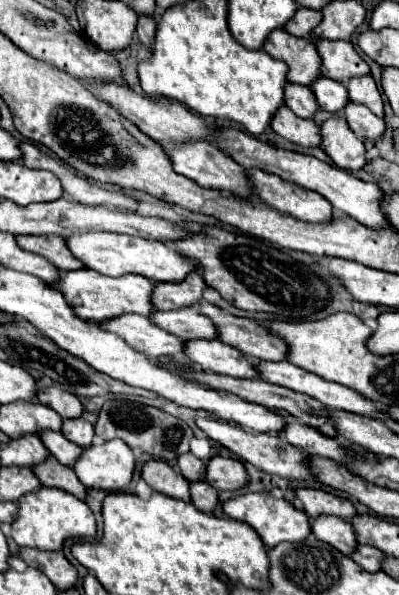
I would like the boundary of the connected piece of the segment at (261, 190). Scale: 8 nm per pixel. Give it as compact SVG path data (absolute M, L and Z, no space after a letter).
M249 169L247 173L249 181L253 181L253 189L257 189L257 197L261 197L267 205L275 207L277 211L313 223L327 223L333 219L331 203L319 193L283 181L281 177L265 173L261 169Z

